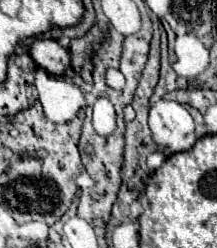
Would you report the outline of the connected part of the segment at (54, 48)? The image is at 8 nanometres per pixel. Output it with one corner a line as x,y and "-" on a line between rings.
36,39
30,47
30,55
38,67
52,75
62,75
70,67
70,53
54,39

